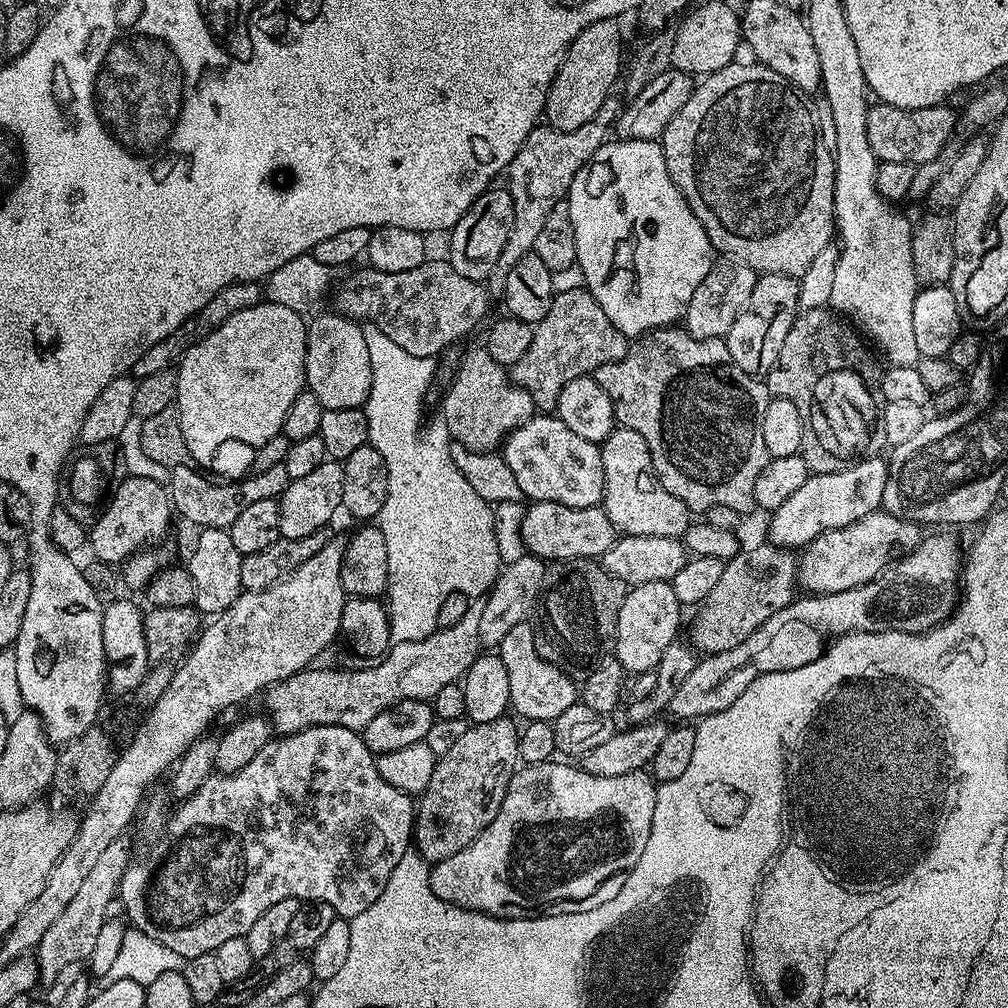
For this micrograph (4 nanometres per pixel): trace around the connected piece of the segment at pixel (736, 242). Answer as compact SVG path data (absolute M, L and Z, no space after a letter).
M759 62L740 63L730 63L722 70L711 72L710 75L703 77L693 87L690 98L686 98L686 106L682 106L682 110L678 110L674 118L670 118L662 137L666 154L666 170L670 170L670 178L686 198L690 210L694 210L698 222L702 222L702 230L706 230L713 249L717 253L733 260L746 262L746 266L753 268L757 274L769 272L800 278L814 258L821 253L822 248L833 243L834 240L836 218L834 214L834 166L836 165L834 152L822 135L821 125L816 125L815 110L804 101L807 99L792 87L789 80L782 78L782 74L770 70Z

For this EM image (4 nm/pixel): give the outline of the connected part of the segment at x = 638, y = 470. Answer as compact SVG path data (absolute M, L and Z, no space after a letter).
M617 426L600 445L600 453L604 475L602 507L610 522L626 536L683 537L690 523L690 513L687 506L674 498L656 477L646 438L642 438L638 430Z

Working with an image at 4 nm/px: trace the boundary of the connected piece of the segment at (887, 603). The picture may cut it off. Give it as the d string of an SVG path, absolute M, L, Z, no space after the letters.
M925 535L923 539L921 539L920 544L913 552L908 556L903 556L901 560L893 560L891 564L888 565L886 570L882 570L882 574L878 574L874 577L870 582L866 582L862 586L854 586L854 590L842 590L838 594L826 594L825 596L813 596L811 594L805 595L803 598L805 600L801 600L801 598L796 598L792 601L792 603L788 604L782 610L778 610L778 614L774 614L774 618L766 618L766 622L762 622L762 626L758 626L758 630L754 630L754 634L750 634L750 638L746 638L746 642L738 642L738 646L733 646L731 650L722 650L718 654L714 654L713 656L705 655L703 658L697 659L696 665L694 666L694 670L690 670L690 675L684 679L682 682L682 686L678 686L678 694L674 694L674 698L670 698L670 702L668 703L668 707L666 709L667 715L677 716L677 721L680 722L692 722L695 721L697 718L703 718L705 716L713 716L714 714L718 714L722 710L726 710L726 706L730 706L732 703L740 697L742 694L742 690L746 690L746 686L750 686L750 682L754 682L761 676L762 674L770 674L771 672L785 672L786 670L794 670L798 666L806 666L810 662L814 662L819 658L819 656L823 656L826 651L826 645L831 641L833 638L839 638L842 636L848 635L849 632L929 632L931 628L937 628L938 625L944 623L945 620L948 619L949 616L952 615L953 612L956 611L956 605L958 603L958 597L961 595L962 592L962 548L959 548L956 545L956 540L952 536L928 536Z

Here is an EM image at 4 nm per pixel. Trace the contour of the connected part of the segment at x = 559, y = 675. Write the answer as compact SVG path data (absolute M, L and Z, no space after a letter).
M525 622L510 629L510 634L502 638L498 654L506 665L506 675L510 677L510 708L514 713L524 716L525 721L547 720L555 722L558 714L570 710L578 702L578 684L567 672L546 662L536 649L537 633L532 632L531 623Z

